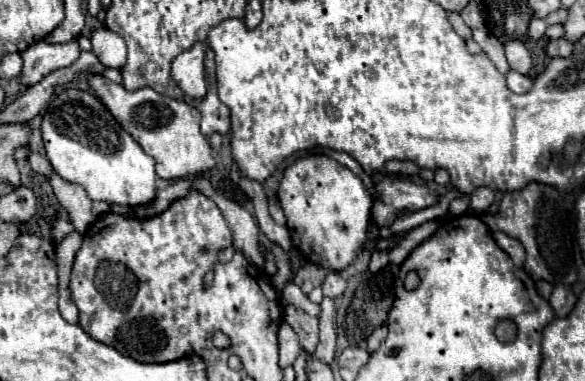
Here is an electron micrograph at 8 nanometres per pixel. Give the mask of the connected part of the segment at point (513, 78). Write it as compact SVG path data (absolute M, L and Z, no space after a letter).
M510 70L510 72L506 74L506 82L508 82L508 88L510 88L512 92L516 92L516 94L526 94L526 92L532 88L532 78L522 76L522 74L514 72L514 70Z

